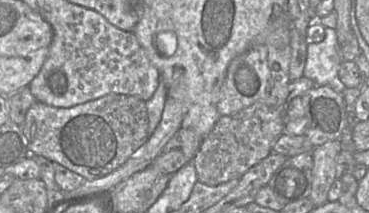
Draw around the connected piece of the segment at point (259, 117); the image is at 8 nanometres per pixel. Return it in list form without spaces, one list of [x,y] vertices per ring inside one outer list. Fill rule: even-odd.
[[[302,76],[290,81],[275,106],[257,102],[230,116],[221,116],[212,131],[203,138],[193,158],[198,181],[208,186],[217,186],[232,179],[240,179],[251,167],[270,155],[275,142],[284,133],[288,104],[315,86],[311,79]]]

